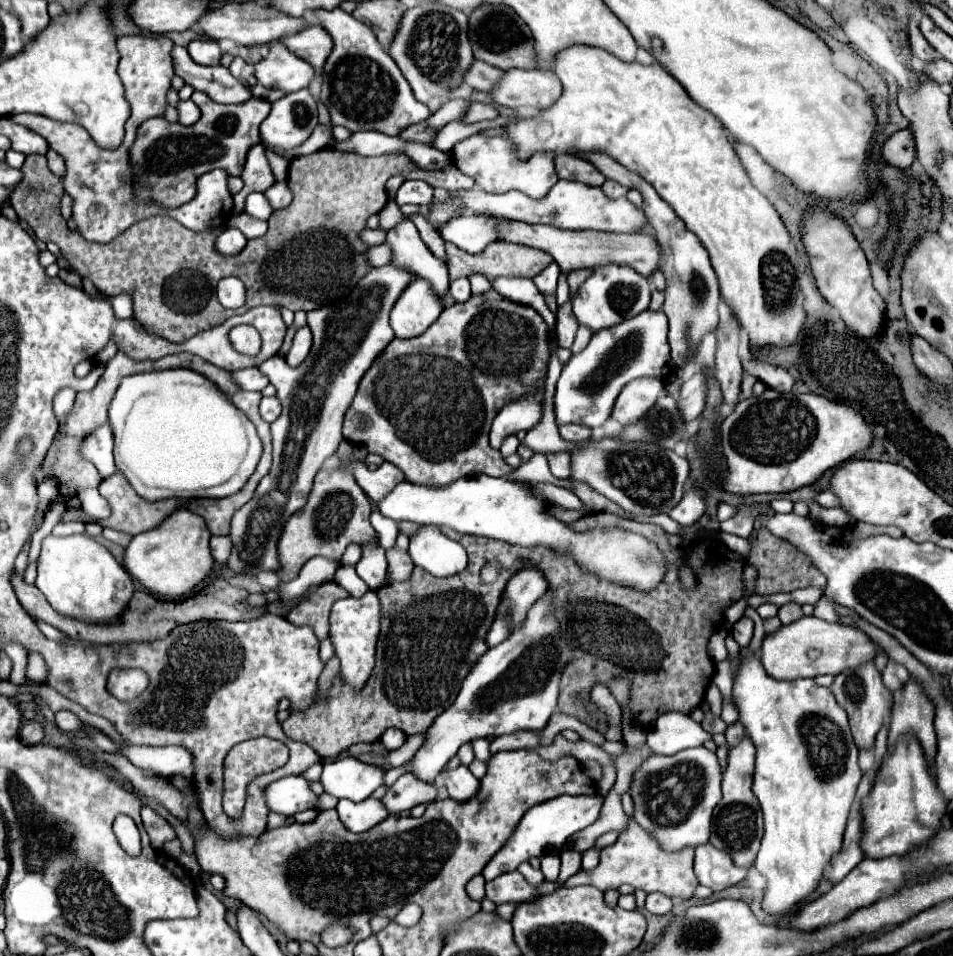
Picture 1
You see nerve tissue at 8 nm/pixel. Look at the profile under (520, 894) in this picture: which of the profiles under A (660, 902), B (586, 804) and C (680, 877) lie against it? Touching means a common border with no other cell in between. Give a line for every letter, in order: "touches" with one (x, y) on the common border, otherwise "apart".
A: apart
B: touches (500, 874)
C: touches (535, 893)

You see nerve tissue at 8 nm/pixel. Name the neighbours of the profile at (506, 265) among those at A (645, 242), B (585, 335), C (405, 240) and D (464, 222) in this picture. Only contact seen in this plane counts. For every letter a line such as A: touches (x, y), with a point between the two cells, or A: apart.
A: touches (529, 245)
B: apart
C: touches (447, 270)
D: touches (467, 251)

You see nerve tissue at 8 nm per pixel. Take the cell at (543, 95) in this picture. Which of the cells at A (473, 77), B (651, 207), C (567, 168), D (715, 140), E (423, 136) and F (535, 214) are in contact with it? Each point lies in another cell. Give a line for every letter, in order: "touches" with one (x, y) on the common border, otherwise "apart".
A: touches (496, 82)
B: apart
C: apart
D: touches (560, 92)
E: apart
F: apart

